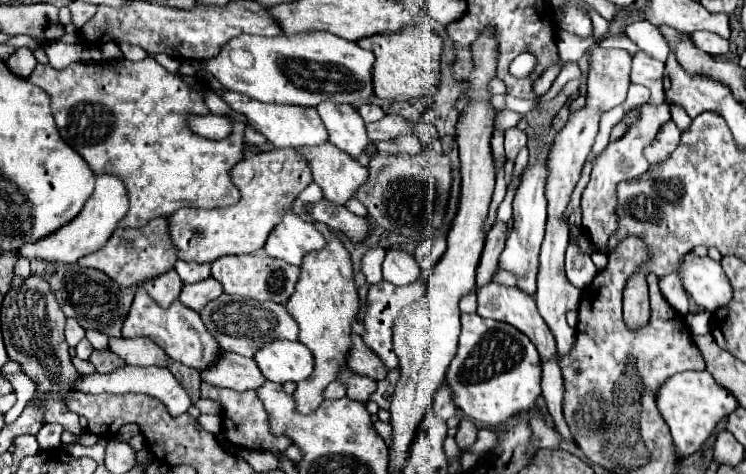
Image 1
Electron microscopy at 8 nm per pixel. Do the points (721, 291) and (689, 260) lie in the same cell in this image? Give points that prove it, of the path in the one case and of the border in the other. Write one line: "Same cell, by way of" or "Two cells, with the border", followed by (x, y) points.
Same cell, by way of (704, 274)

